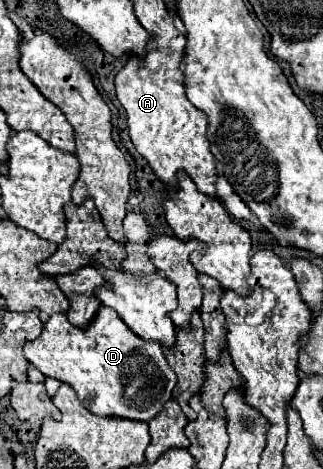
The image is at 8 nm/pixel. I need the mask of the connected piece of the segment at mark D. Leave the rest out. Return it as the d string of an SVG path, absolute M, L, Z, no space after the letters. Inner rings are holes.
M101 306L87 330L75 328L65 314L53 314L43 326L37 340L23 348L25 358L47 378L69 384L83 406L107 418L127 418L147 422L163 410L171 400L177 384L175 372L169 368L157 342L143 342L133 334L115 310Z

